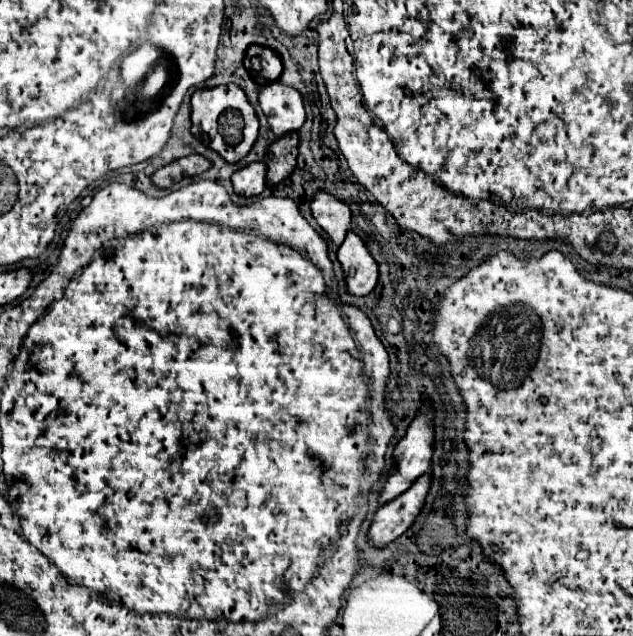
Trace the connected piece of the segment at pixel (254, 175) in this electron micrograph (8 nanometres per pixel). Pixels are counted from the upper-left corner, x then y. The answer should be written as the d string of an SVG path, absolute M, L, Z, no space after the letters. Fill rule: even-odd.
M256 161L238 169L232 175L232 185L238 195L244 195L244 197L260 195L266 187L266 165Z

